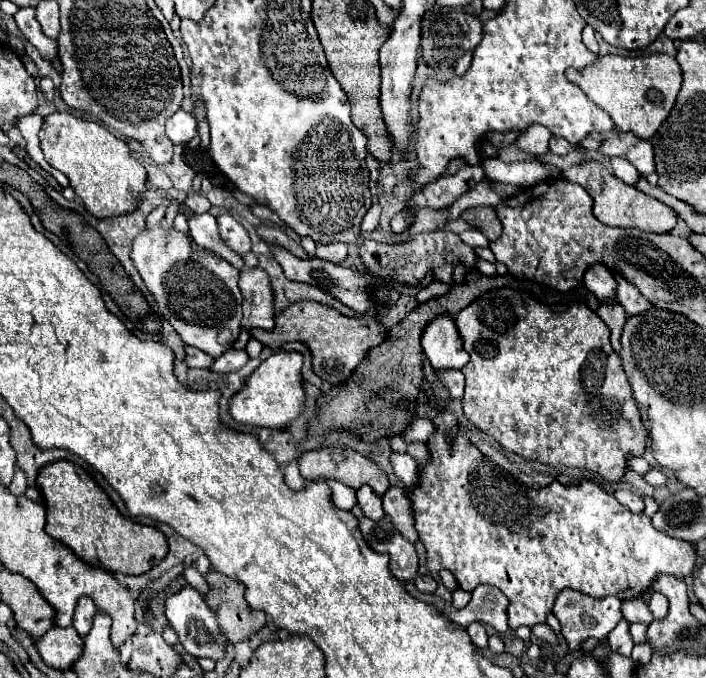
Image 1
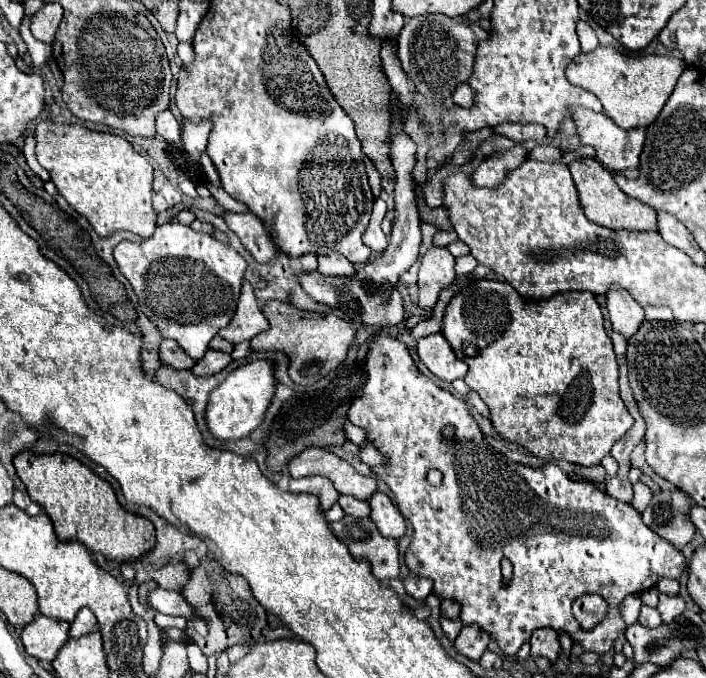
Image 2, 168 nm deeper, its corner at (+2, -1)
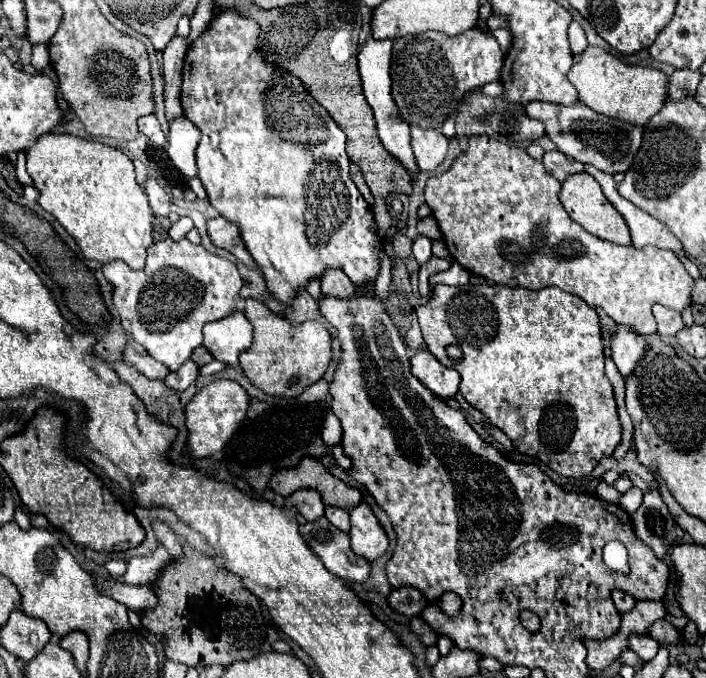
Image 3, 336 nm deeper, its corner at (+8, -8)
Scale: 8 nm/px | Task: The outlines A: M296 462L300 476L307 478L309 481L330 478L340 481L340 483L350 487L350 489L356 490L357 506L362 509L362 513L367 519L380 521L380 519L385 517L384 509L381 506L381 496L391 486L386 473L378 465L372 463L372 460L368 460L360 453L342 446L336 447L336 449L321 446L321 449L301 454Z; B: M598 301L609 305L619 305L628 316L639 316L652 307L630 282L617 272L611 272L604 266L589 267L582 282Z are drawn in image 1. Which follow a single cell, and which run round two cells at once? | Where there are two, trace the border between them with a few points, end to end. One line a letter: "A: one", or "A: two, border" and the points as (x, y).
A: two, border (356, 490), (362, 485), (368, 485), (380, 496)
B: two, border (613, 272), (612, 274), (618, 282), (618, 304)

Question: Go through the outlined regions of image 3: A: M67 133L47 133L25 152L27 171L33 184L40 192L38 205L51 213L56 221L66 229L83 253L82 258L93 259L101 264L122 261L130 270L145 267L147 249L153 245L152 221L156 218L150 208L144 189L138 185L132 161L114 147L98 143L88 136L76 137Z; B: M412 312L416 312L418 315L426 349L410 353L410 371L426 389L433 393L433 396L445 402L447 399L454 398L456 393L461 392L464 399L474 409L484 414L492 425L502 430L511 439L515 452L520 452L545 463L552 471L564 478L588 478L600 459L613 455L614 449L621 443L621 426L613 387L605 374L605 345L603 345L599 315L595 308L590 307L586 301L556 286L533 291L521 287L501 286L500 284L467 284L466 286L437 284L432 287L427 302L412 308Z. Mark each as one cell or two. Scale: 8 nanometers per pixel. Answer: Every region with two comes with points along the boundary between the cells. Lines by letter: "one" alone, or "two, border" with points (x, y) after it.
A: one
B: two, border (425, 349), (459, 374), (459, 391)

